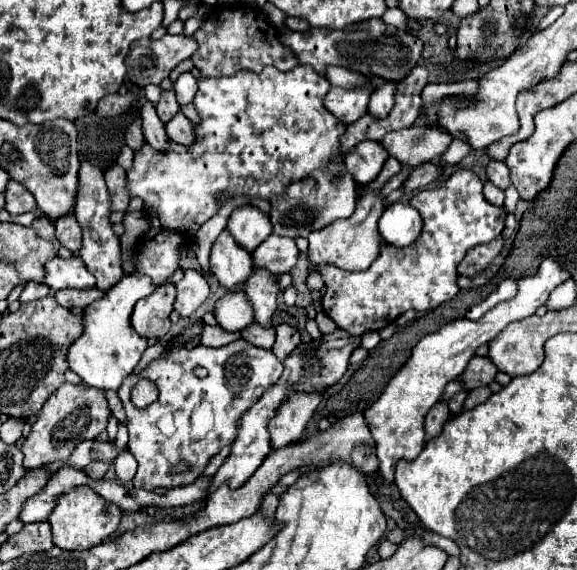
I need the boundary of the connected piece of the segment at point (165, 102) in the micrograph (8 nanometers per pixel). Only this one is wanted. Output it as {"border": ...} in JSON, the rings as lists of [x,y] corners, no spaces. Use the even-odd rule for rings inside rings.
{"border":[[[173,89],[163,91],[163,95],[161,95],[159,103],[155,105],[155,109],[157,109],[157,115],[159,115],[159,119],[161,119],[163,123],[169,121],[169,117],[177,115],[177,113],[181,111],[181,107],[179,107],[179,103],[177,103],[177,99],[175,99],[175,91],[173,91]]]}

